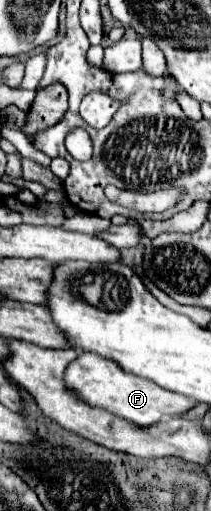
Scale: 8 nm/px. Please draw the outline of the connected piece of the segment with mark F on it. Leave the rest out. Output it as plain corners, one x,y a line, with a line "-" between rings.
79,353
79,357
67,365
65,385
85,405
91,405
95,409
105,409
121,419
135,421
137,425
153,425
157,421
185,413
195,405
185,395
167,391
149,379
141,379
137,375
125,373
115,361
109,361
95,353

